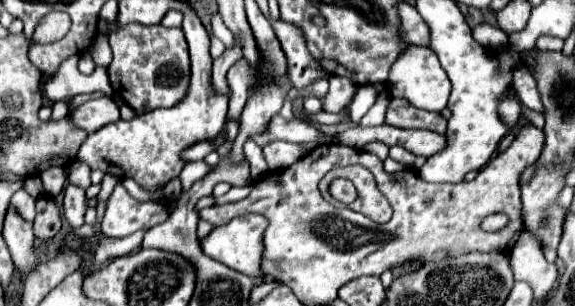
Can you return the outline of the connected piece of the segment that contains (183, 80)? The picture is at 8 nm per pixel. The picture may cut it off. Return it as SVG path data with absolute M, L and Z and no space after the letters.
M125 25L109 35L109 45L113 49L113 61L107 69L111 87L121 99L137 113L147 113L157 107L175 107L189 89L189 51L183 31L167 29L163 25Z

